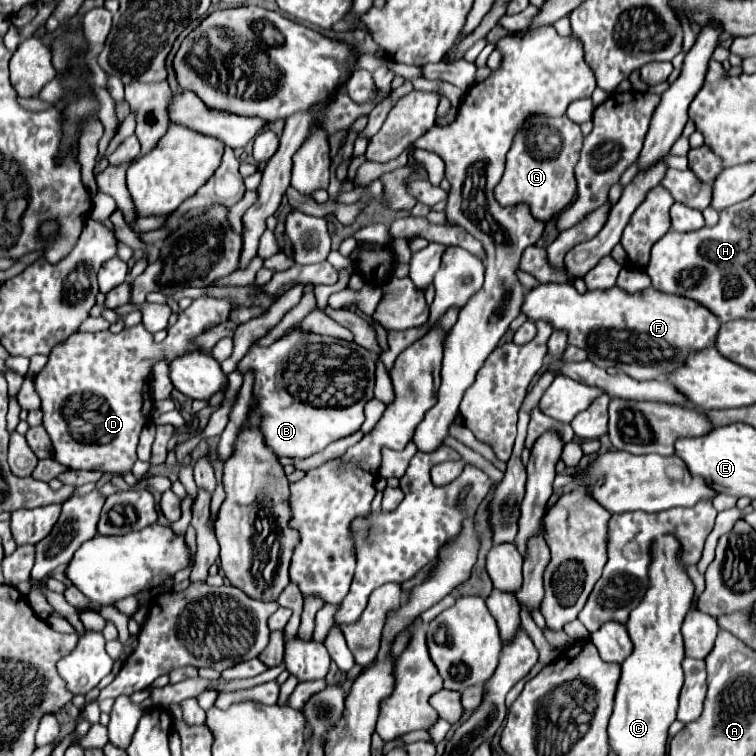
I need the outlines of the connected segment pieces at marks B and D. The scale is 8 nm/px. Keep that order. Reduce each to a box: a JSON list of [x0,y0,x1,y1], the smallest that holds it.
[[236,327,374,459],[36,297,236,473]]

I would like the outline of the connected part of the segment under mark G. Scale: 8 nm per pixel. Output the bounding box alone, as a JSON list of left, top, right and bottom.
[494,117,580,219]

